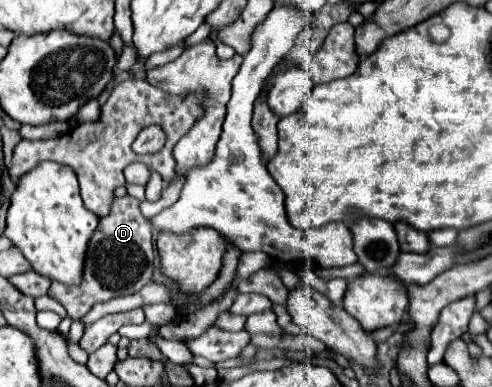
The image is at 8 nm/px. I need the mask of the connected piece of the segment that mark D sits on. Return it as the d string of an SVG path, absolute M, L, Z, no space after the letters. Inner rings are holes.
M127 195L115 197L111 203L111 211L99 219L99 225L87 243L83 281L77 287L53 281L49 295L55 297L67 309L71 319L79 319L99 301L109 301L113 297L137 293L143 285L151 281L151 273L153 273L151 223L141 215L139 199Z

